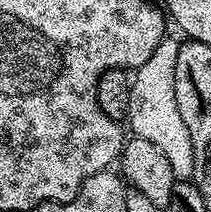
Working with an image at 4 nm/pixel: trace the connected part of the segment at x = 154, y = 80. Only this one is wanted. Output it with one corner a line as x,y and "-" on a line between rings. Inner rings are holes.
165,38
145,58
145,62
134,69
131,81
131,111
129,125
135,136
145,138
145,142
153,142
165,154
169,166
173,166
173,174
180,181
187,182
194,177
193,138
189,138
189,129
181,118
181,110
177,110
177,90
175,89
175,67
177,66
177,50
180,41

